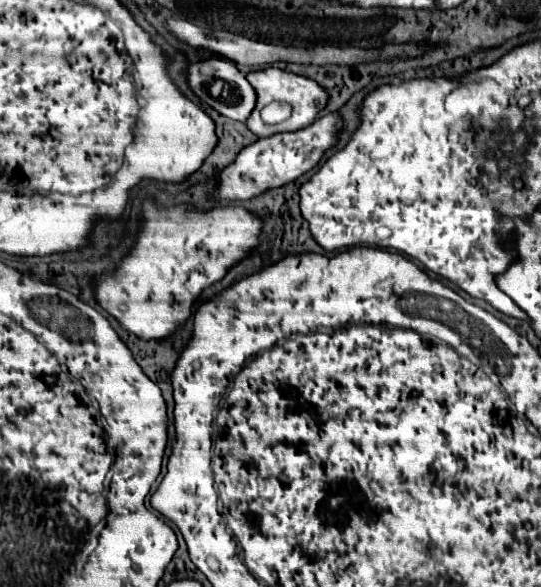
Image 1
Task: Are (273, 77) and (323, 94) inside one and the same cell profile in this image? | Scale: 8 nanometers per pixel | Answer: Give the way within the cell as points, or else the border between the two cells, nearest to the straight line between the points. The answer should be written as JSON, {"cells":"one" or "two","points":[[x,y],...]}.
{"cells":"one","points":[[283,93],[297,91]]}

